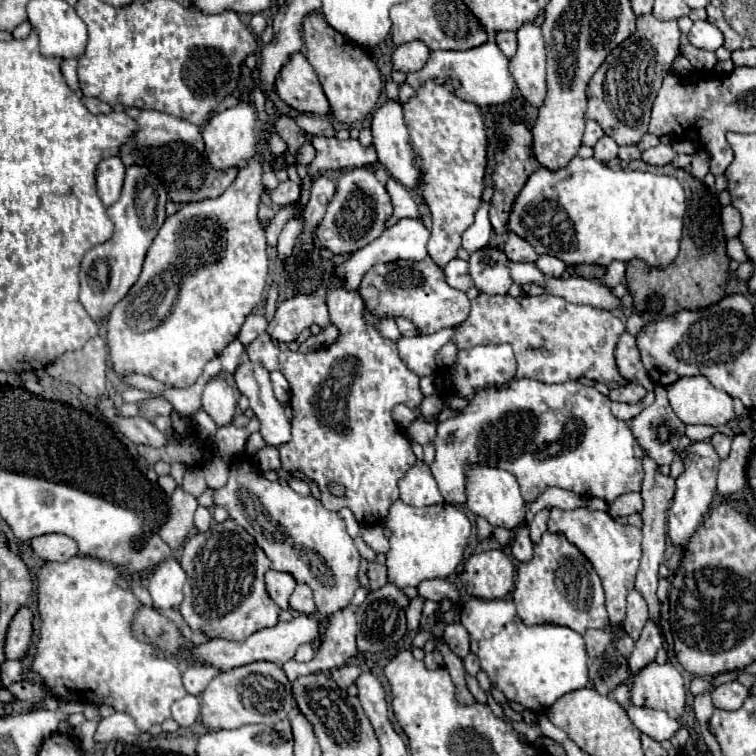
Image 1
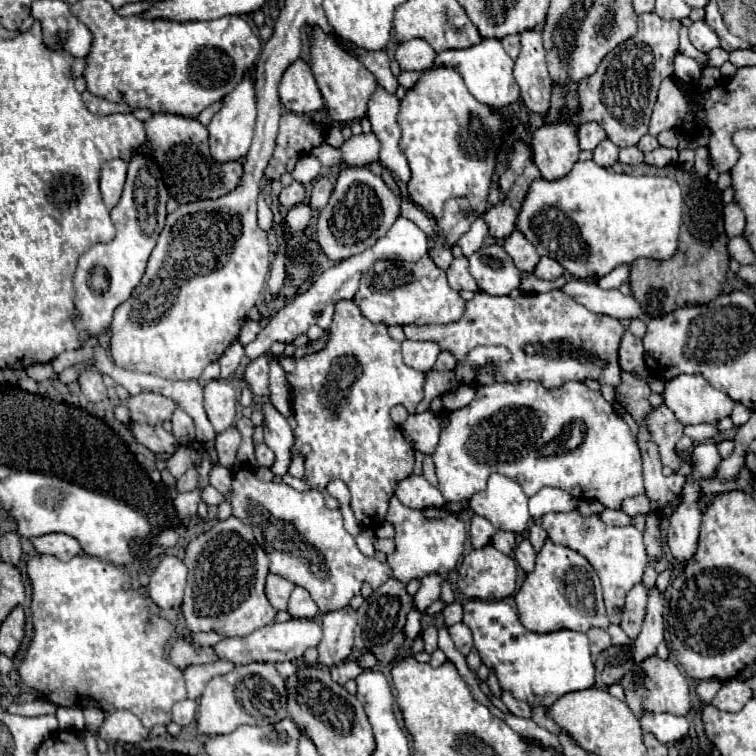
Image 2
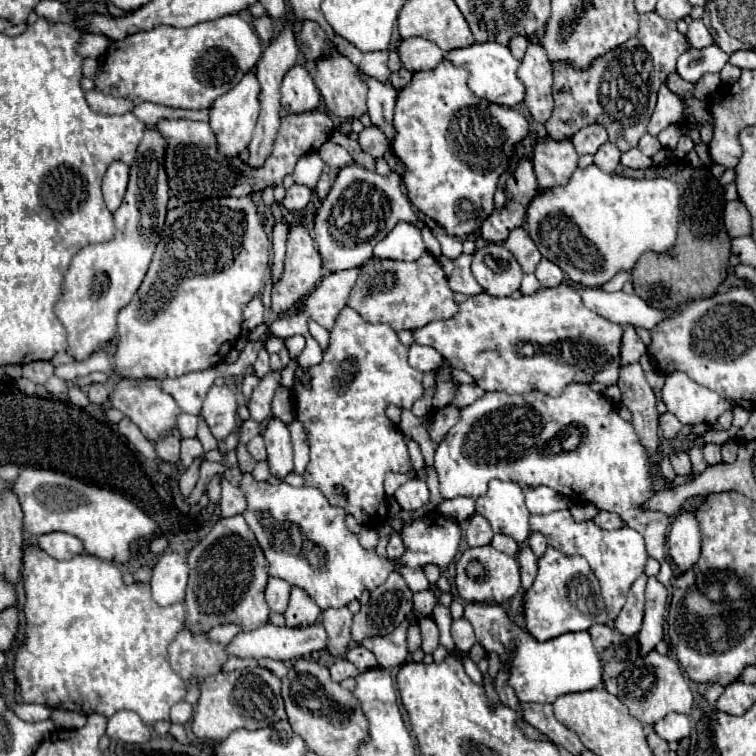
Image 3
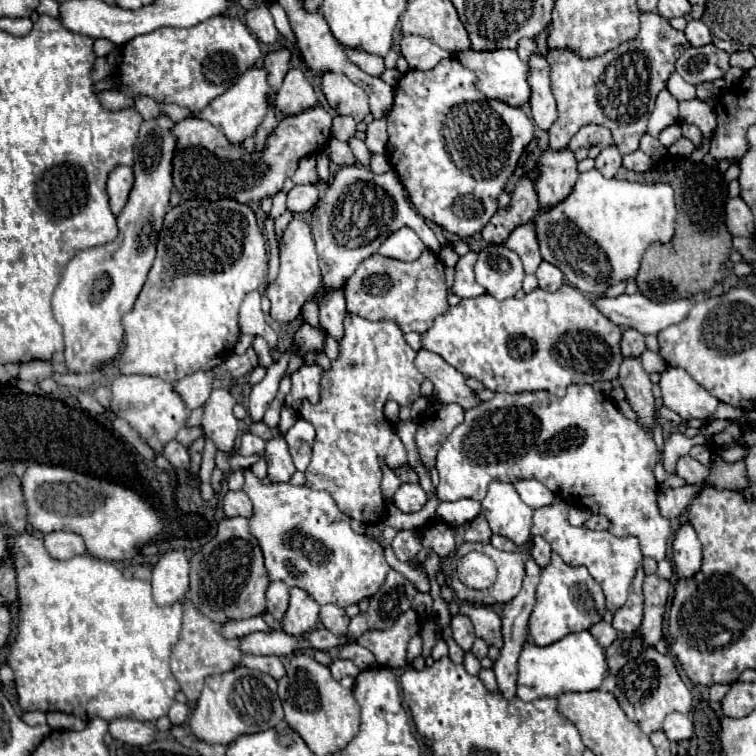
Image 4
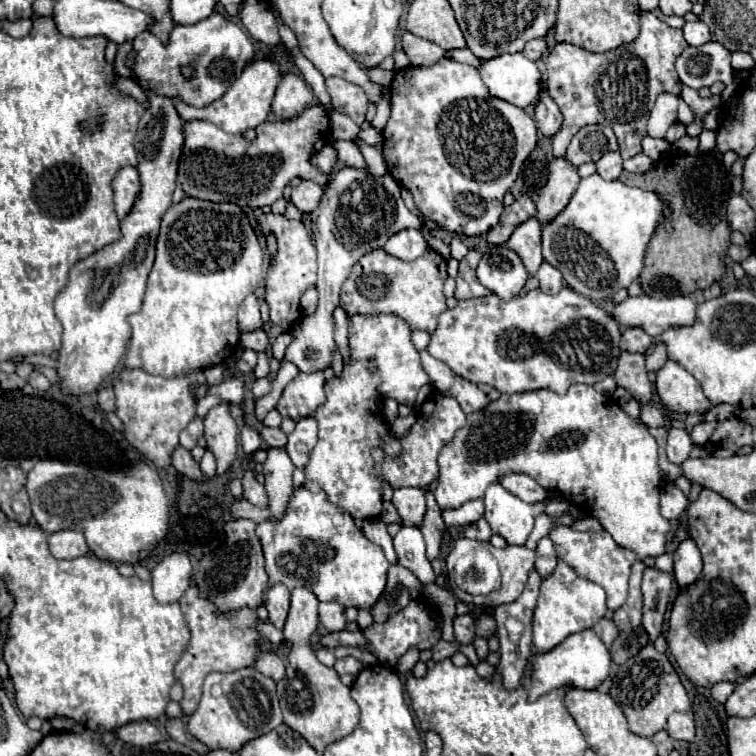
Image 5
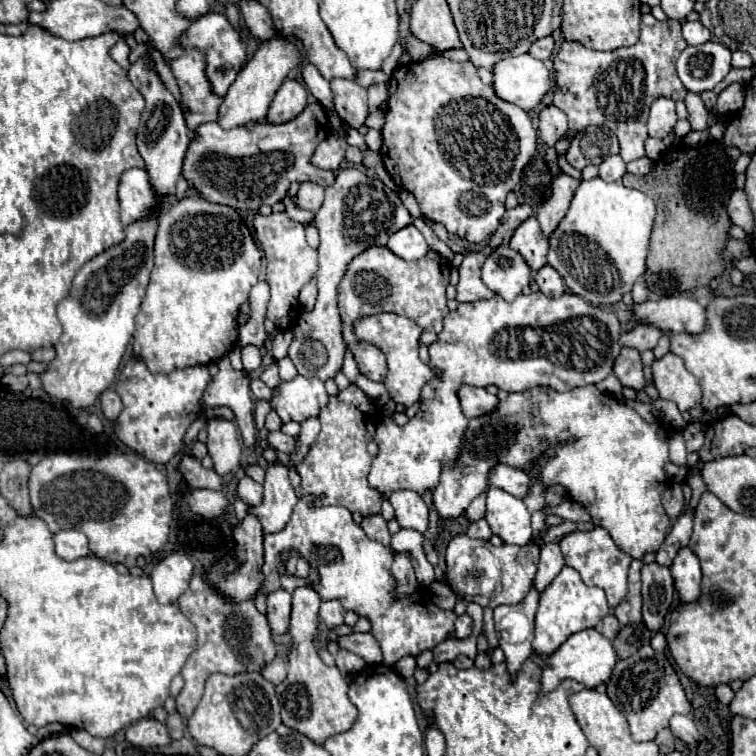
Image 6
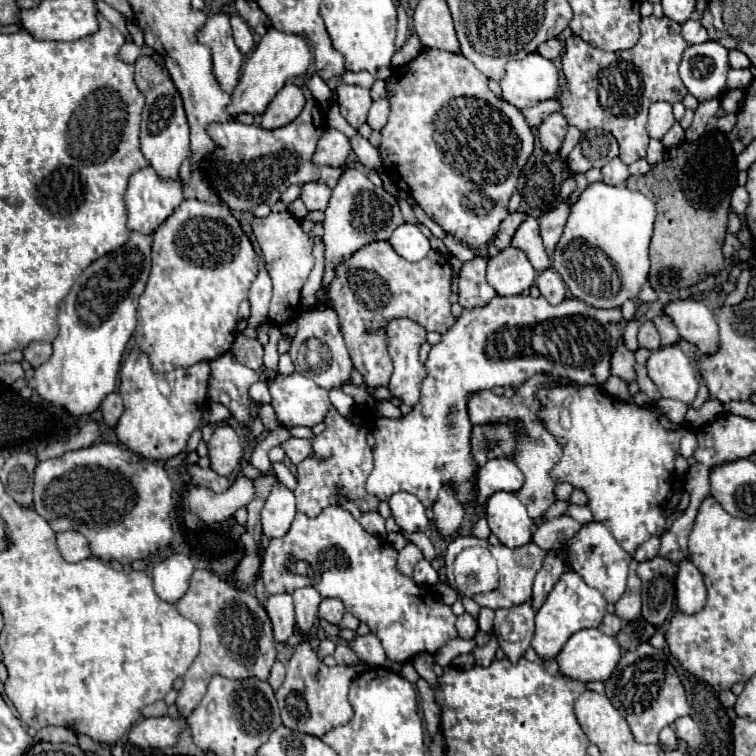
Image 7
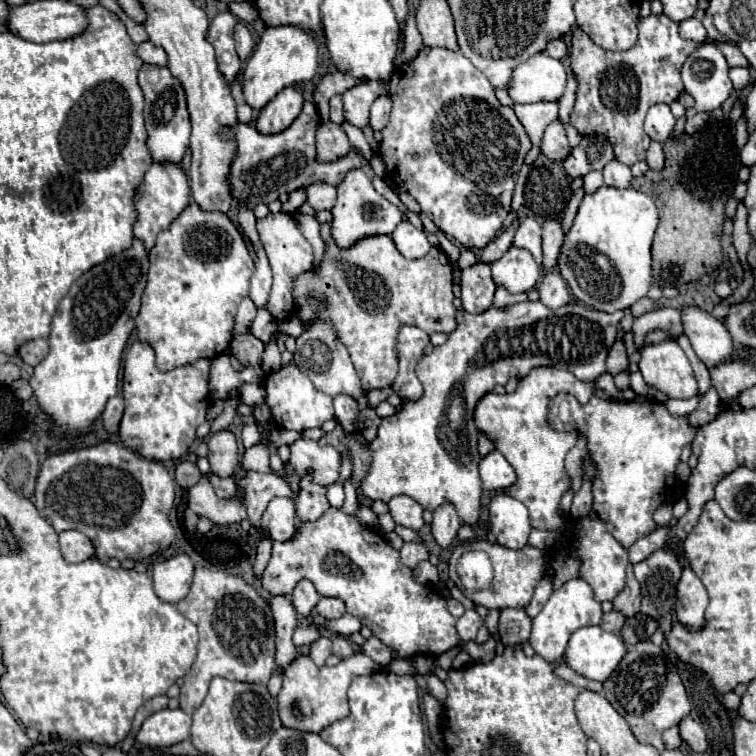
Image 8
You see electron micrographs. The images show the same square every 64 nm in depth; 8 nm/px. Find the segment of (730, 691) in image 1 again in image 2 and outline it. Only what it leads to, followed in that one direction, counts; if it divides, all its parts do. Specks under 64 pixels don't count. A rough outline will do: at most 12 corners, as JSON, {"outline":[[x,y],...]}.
{"outline":[[728,680],[712,704],[740,712],[754,690],[742,680]]}

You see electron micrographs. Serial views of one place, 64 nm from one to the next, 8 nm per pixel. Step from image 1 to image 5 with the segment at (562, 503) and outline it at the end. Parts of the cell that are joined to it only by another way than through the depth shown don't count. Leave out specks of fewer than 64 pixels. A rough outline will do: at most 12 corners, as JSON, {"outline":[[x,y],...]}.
{"outline":[[510,472],[498,480],[528,504],[546,502],[548,490],[530,476]]}

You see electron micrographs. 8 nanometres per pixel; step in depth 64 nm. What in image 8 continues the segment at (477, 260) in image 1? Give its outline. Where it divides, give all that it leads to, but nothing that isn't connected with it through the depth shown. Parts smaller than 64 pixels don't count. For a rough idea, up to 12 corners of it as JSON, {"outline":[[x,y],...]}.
{"outline":[[514,246],[490,268],[512,294],[542,278],[532,254]]}

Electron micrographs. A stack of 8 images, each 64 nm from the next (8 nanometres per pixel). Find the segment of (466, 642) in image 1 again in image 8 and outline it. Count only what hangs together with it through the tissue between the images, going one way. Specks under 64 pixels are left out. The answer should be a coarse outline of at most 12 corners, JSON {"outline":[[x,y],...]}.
{"outline":[[466,610],[456,622],[462,640],[474,640],[484,622],[476,610]]}

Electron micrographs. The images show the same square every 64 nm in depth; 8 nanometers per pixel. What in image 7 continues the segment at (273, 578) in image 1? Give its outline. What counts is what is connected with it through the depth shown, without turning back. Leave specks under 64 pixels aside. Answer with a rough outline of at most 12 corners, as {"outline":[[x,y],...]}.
{"outline":[[290,594],[268,598],[268,616],[278,644],[296,630]]}

